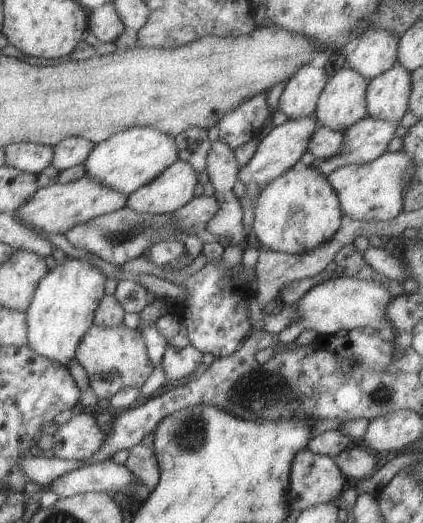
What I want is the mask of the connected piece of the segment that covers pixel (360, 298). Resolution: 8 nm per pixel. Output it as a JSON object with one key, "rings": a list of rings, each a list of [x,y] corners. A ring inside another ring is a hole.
{"rings":[[[335,277],[334,279],[316,284],[316,286],[310,288],[307,294],[304,294],[304,296],[293,305],[294,309],[298,312],[299,318],[292,322],[291,326],[285,327],[284,330],[276,334],[276,337],[282,343],[290,345],[304,330],[312,330],[312,332],[316,332],[316,334],[320,336],[334,336],[341,330],[351,331],[352,329],[370,326],[370,328],[374,328],[386,342],[390,342],[392,338],[397,336],[397,330],[392,328],[390,320],[386,318],[386,308],[392,300],[393,296],[390,294],[388,286],[384,286],[384,284],[378,284],[378,282],[374,282],[374,280]]]}

